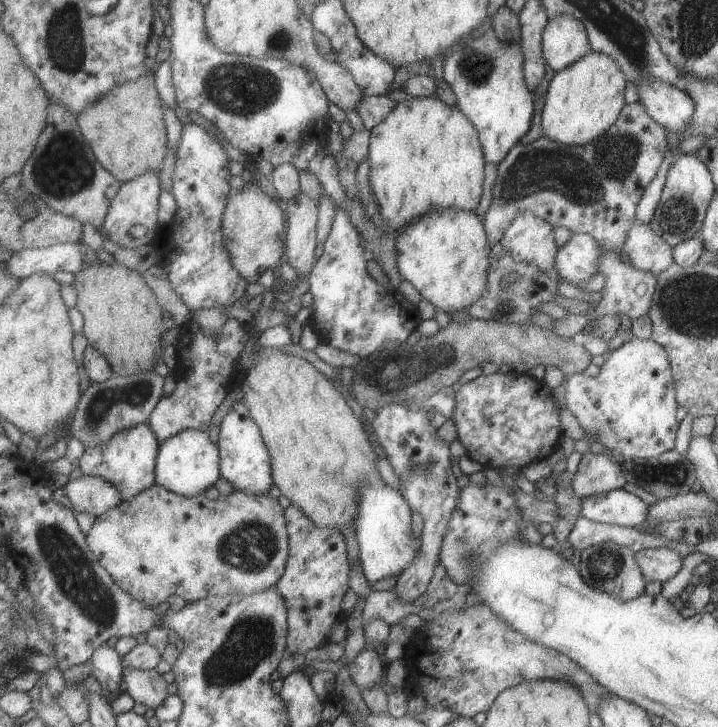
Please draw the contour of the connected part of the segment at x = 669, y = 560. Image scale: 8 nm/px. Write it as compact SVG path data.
M668 547L642 549L634 556L646 582L656 581L663 584L673 578L682 566L682 557Z

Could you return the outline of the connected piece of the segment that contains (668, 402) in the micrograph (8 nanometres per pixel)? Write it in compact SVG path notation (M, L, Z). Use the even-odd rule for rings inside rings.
M635 337L607 354L595 378L582 373L569 375L565 386L564 407L575 417L585 434L589 433L593 440L624 459L656 458L674 449L679 424L675 420L677 404L674 381L665 350L650 339Z

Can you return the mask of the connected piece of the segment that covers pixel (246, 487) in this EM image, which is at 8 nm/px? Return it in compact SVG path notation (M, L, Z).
M242 400L231 404L219 424L219 439L216 446L219 456L220 477L233 487L249 495L268 493L272 479L270 476L270 457L263 443L260 431L251 419L246 405Z

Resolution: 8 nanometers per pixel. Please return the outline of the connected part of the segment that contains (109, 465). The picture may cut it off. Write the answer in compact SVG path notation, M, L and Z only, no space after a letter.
M140 423L114 433L105 443L85 449L78 459L76 474L101 478L115 486L122 501L130 500L154 484L153 470L157 452L158 442L148 424Z

